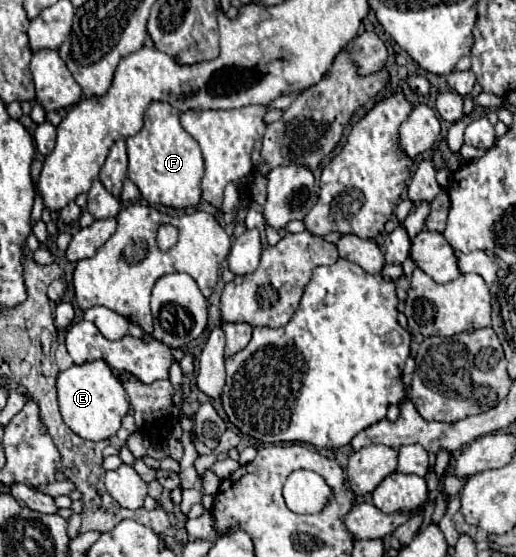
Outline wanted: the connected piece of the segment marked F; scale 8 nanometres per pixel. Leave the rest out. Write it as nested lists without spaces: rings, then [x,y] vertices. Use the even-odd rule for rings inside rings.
[[[150,102],[144,114],[142,130],[136,136],[130,136],[126,146],[128,178],[138,186],[148,204],[190,208],[200,202],[200,180],[204,176],[202,152],[198,142],[182,128],[176,108],[168,102]]]

